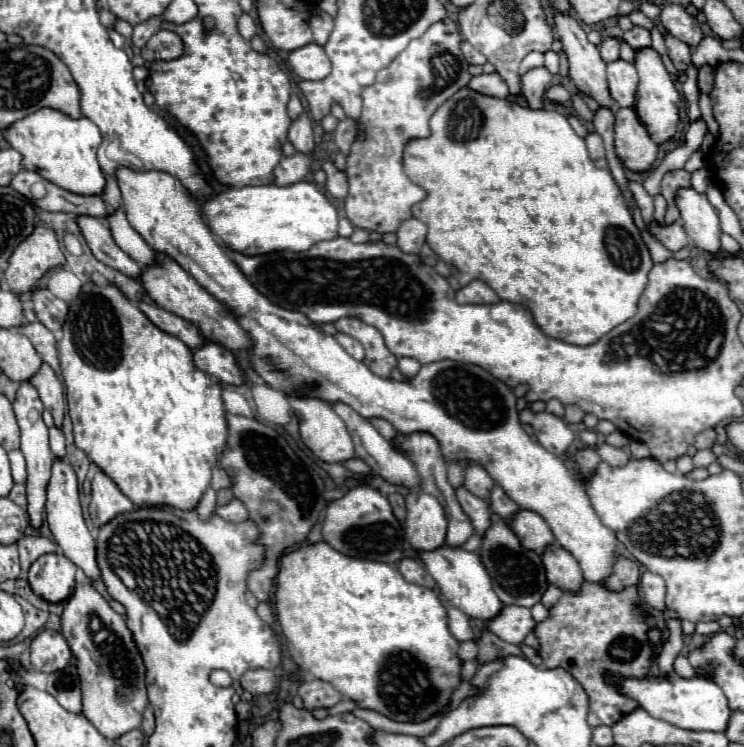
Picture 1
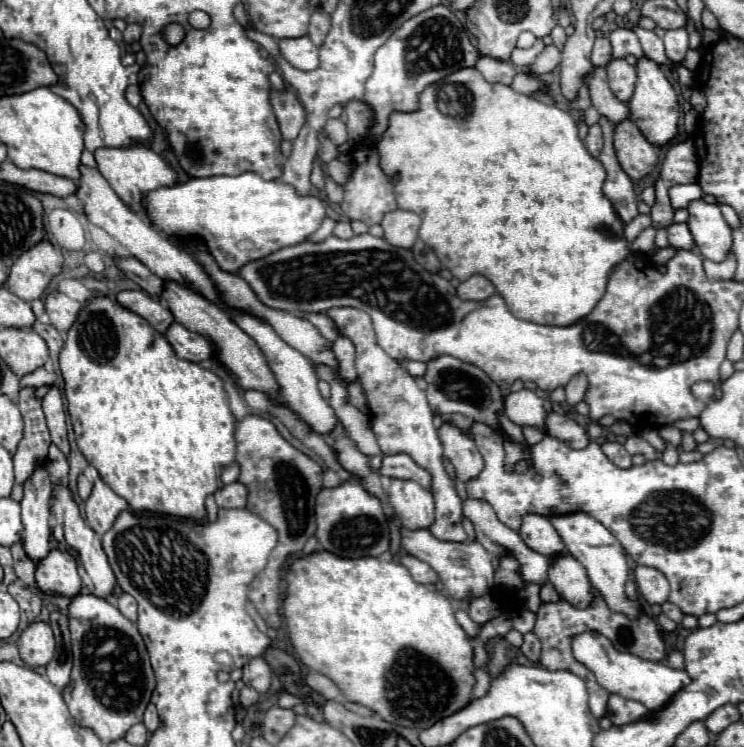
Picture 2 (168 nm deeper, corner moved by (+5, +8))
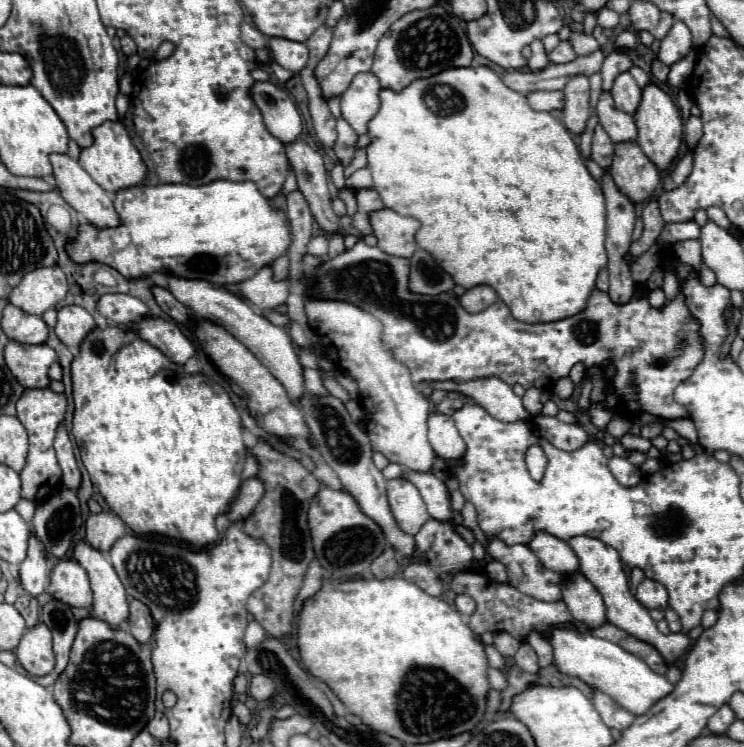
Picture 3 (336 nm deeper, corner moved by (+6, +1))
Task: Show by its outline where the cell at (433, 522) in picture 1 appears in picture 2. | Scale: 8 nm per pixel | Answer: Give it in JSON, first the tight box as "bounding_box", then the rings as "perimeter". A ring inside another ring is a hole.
{"bounding_box":[389,480,435,530],"perimeter":[[[391,480],[389,504],[397,520],[409,530],[429,528],[435,520],[431,492],[413,480]]]}

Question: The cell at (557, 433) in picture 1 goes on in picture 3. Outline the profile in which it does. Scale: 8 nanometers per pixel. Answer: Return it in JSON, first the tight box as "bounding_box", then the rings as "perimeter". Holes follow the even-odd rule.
{"bounding_box":[430,379,532,423],"perimeter":[[[472,379],[472,381],[444,381],[430,384],[436,390],[456,391],[468,395],[474,403],[484,407],[494,419],[512,423],[532,419],[522,407],[522,399],[514,395],[512,387],[500,379]]]}

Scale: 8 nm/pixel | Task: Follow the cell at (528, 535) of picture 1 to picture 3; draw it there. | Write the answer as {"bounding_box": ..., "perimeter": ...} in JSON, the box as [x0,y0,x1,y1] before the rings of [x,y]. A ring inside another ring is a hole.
{"bounding_box":[528,533,580,573],"perimeter":[[[536,533],[536,537],[528,543],[528,547],[550,571],[576,573],[580,567],[580,559],[576,559],[576,553],[572,551],[572,547],[568,547],[566,541],[556,539],[554,535]]]}

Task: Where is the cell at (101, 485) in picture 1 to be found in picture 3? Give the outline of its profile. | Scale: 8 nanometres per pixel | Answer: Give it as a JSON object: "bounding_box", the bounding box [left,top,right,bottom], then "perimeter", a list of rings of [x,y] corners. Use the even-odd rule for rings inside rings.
{"bounding_box":[86,511,124,551],"perimeter":[[[112,511],[90,515],[86,521],[86,541],[98,551],[110,551],[110,547],[124,535],[124,523]]]}

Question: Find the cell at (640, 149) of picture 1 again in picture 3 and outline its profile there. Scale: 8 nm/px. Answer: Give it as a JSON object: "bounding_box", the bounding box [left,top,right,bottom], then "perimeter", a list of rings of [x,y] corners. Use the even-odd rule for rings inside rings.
{"bounding_box":[608,143,660,203],"perimeter":[[[636,143],[616,145],[614,163],[608,173],[612,175],[620,193],[624,193],[634,203],[648,201],[660,183],[656,165],[642,153]]]}

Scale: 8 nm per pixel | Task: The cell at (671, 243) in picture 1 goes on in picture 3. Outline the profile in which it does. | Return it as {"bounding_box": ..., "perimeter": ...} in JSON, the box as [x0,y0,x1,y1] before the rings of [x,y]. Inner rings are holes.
{"bounding_box":[672,241,702,271],"perimeter":[[[680,241],[672,247],[674,257],[680,263],[686,263],[690,267],[694,267],[694,271],[700,269],[702,265],[702,251],[700,251],[700,241]]]}

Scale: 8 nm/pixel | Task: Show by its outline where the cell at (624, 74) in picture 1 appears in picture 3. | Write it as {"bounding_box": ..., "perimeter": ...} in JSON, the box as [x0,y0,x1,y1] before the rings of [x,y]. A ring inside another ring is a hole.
{"bounding_box":[610,73,642,115],"perimeter":[[[630,73],[618,75],[610,93],[612,93],[614,103],[620,111],[630,113],[630,115],[636,113],[636,109],[640,105],[640,99],[642,99],[642,89],[638,87],[638,83],[634,81],[634,77]]]}

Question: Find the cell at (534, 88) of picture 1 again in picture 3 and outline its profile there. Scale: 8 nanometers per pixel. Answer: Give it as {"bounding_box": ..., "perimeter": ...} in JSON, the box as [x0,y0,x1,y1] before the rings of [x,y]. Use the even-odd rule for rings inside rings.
{"bounding_box":[548,41,578,63],"perimeter":[[[560,41],[560,45],[548,55],[548,59],[550,59],[552,63],[568,63],[568,61],[572,61],[572,59],[576,59],[576,57],[578,57],[578,55],[574,53],[570,41]]]}

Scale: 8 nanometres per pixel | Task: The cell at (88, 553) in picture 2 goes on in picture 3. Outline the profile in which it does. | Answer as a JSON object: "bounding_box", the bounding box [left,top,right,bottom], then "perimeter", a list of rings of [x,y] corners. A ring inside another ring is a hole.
{"bounding_box":[74,541,128,629],"perimeter":[[[80,541],[74,547],[76,561],[86,569],[94,591],[92,615],[110,627],[120,629],[128,621],[128,599],[122,581],[118,579],[112,563],[102,551]]]}

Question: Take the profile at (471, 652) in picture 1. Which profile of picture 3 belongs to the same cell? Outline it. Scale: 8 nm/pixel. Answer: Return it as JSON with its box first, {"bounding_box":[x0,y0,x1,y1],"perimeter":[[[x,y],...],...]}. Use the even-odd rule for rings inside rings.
{"bounding_box":[454,595,476,615],"perimeter":[[[456,595],[454,607],[456,607],[458,613],[462,613],[462,615],[472,615],[474,609],[476,609],[476,603],[474,603],[474,599],[468,597],[468,595]]]}

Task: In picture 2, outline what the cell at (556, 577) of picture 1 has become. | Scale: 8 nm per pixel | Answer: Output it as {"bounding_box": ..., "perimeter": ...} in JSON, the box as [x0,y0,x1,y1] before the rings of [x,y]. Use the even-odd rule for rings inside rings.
{"bounding_box":[547,552,591,608],"perimeter":[[[561,552],[551,558],[547,580],[555,586],[561,598],[571,602],[575,608],[587,608],[591,604],[591,584],[585,568],[569,556],[569,552]]]}

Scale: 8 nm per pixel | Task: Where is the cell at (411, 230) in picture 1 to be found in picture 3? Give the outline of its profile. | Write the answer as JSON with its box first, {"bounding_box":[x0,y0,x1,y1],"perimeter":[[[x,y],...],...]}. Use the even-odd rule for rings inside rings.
{"bounding_box":[370,209,420,259],"perimeter":[[[380,209],[380,211],[372,211],[370,225],[378,239],[378,247],[384,253],[406,259],[414,255],[416,251],[414,235],[420,229],[418,219],[398,215],[392,209]]]}

